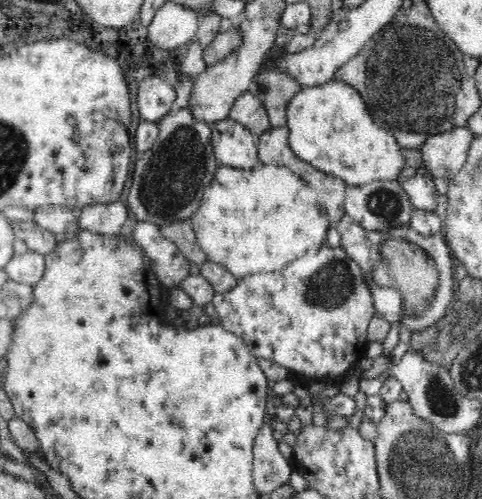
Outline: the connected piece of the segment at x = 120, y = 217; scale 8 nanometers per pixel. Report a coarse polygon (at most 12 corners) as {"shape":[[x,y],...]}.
{"shape":[[120,200],[78,210],[78,225],[114,235],[128,219]]}

